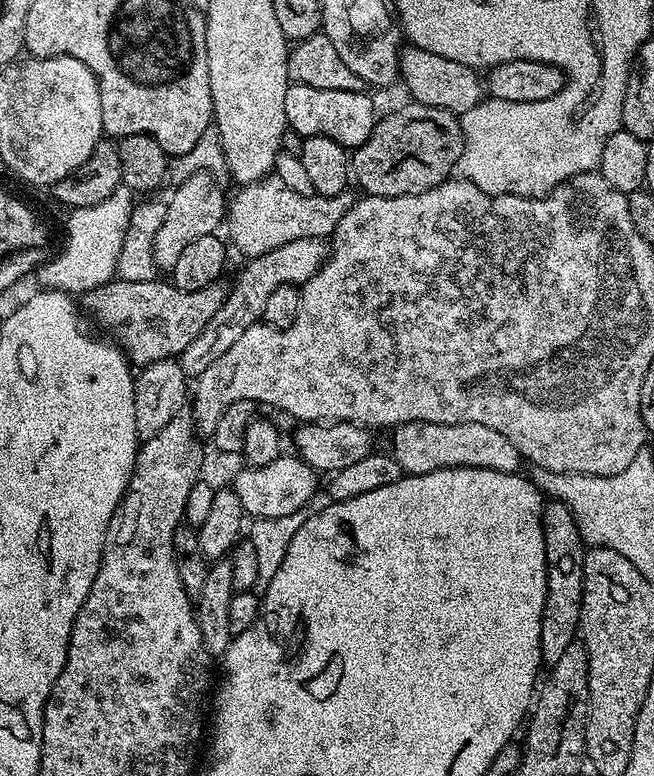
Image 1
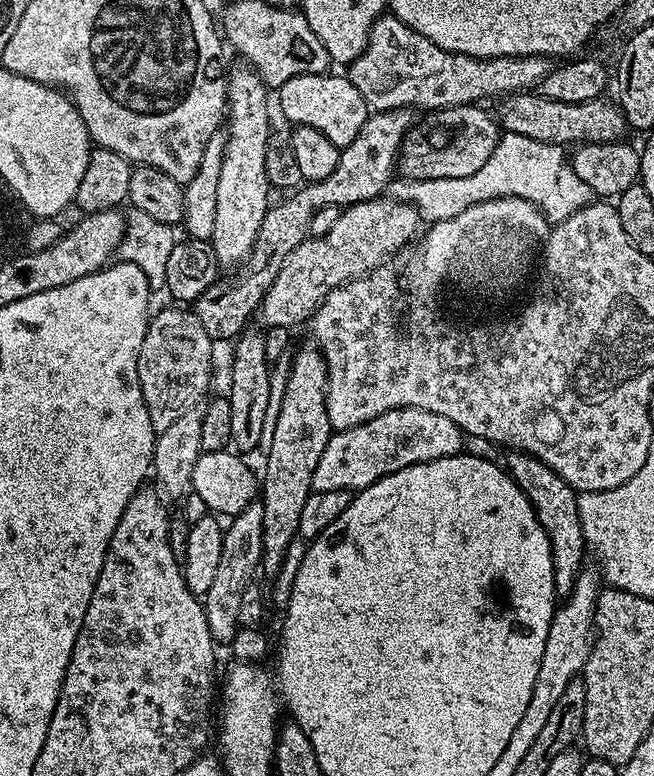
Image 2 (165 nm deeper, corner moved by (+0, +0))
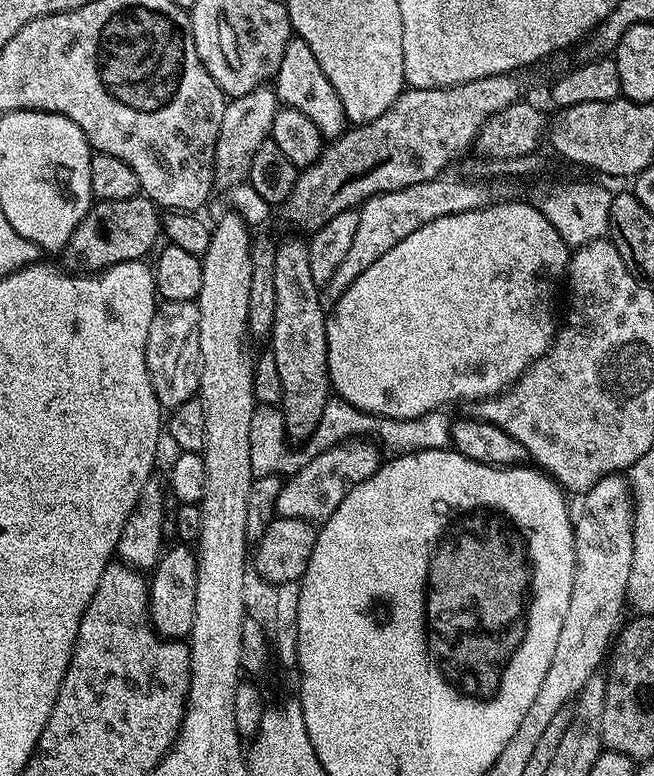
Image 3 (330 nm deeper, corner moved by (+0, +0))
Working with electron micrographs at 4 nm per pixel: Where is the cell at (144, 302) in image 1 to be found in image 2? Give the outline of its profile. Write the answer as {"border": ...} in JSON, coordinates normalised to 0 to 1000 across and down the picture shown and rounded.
{"border":[[[604,139],[595,144],[569,144],[561,157],[547,168],[547,178],[532,191],[520,192],[517,219],[505,229],[466,236],[451,244],[430,263],[417,262],[394,291],[394,307],[378,335],[353,352],[349,362],[332,363],[318,371],[297,389],[297,401],[306,409],[315,430],[326,439],[336,437],[359,439],[361,434],[381,421],[379,412],[398,401],[405,379],[419,369],[431,338],[456,322],[459,313],[474,304],[477,278],[498,265],[512,263],[531,265],[576,256],[602,231],[609,216],[612,184],[633,159],[633,149],[622,139]]]}

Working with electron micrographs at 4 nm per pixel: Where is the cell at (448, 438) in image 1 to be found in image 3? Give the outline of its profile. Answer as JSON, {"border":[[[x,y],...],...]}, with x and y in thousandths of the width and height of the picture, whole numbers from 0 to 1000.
{"border":[[[532,566],[524,571],[498,579],[477,593],[468,595],[450,611],[442,612],[428,625],[428,635],[422,643],[422,665],[436,665],[451,670],[494,673],[529,642],[529,637],[541,626],[560,621],[566,611],[572,611],[583,601],[583,579],[567,566]]]}

